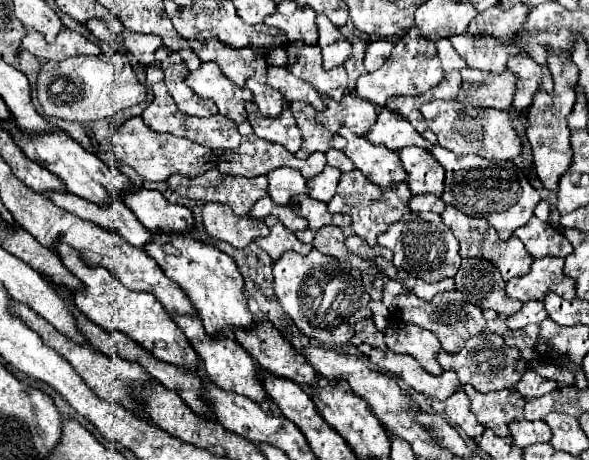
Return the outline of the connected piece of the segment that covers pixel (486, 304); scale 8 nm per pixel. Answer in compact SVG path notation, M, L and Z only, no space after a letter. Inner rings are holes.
M462 259L454 281L464 299L482 311L492 309L500 317L508 317L522 309L518 299L506 297L504 279L498 275L498 269L484 259Z

